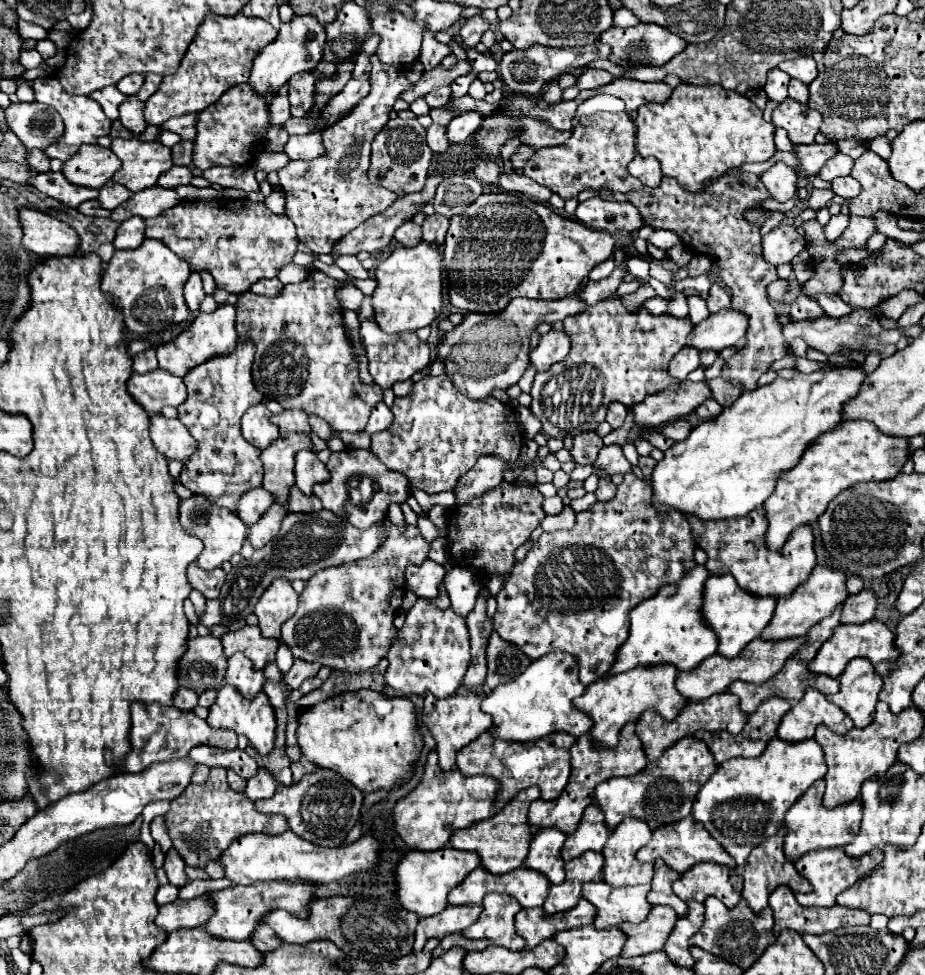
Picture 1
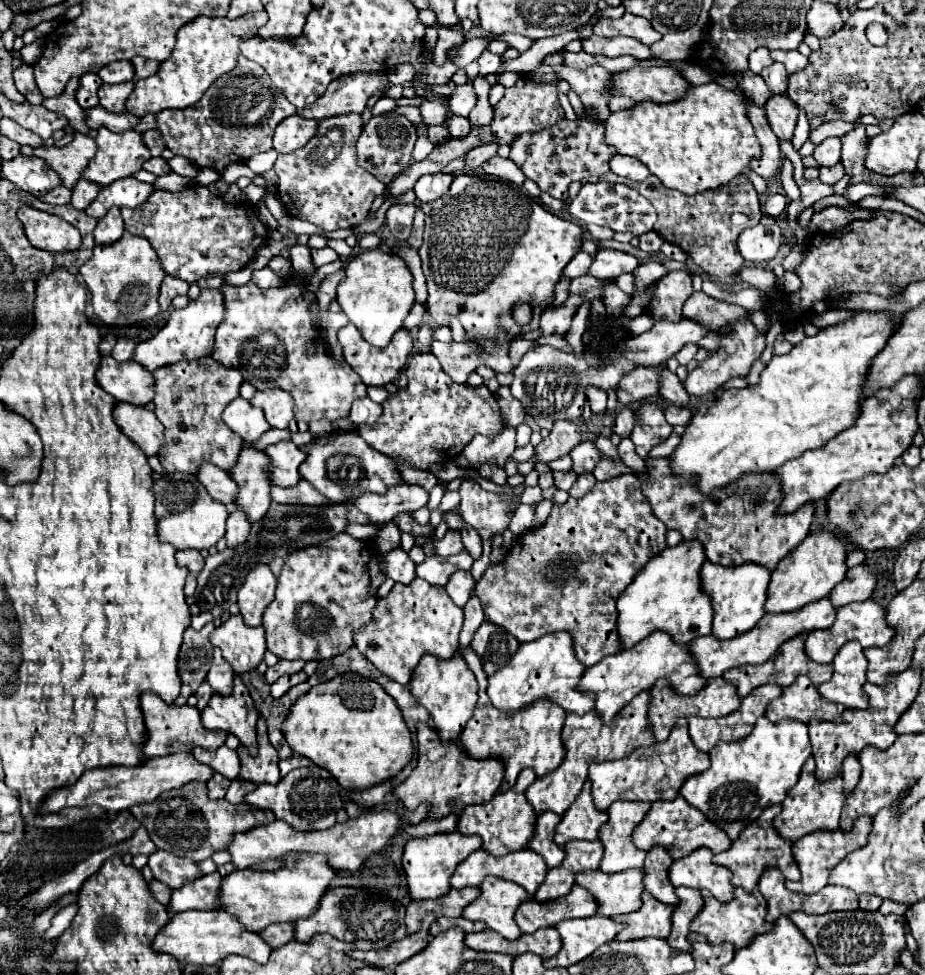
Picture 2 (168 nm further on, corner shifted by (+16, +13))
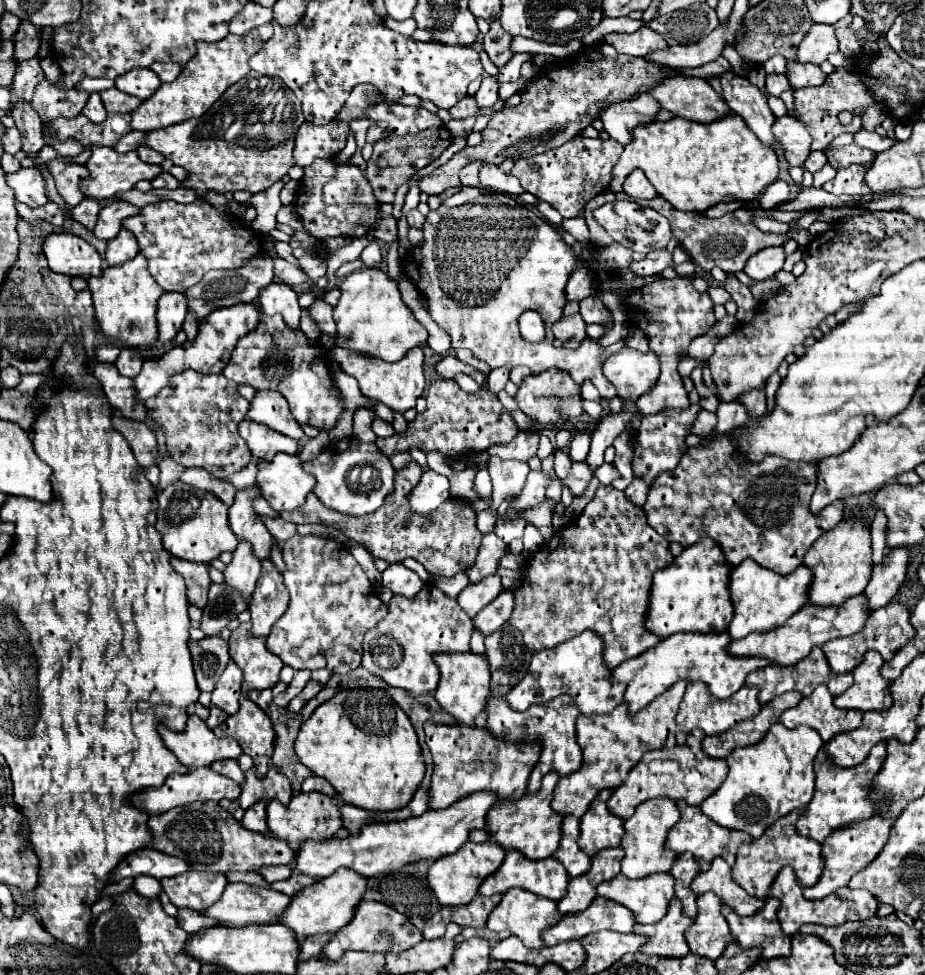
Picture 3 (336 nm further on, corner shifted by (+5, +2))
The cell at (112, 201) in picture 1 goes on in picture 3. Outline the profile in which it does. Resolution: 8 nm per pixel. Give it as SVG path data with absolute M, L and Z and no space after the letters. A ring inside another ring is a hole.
M85 198L81 204L77 204L75 208L71 208L71 218L77 220L79 224L83 224L87 230L95 228L97 222L97 214L99 214L101 204L93 198Z

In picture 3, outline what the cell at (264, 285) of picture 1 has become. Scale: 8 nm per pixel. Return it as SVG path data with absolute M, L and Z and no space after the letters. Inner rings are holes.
M269 284L259 294L261 308L267 316L281 314L285 324L293 330L299 330L299 318L301 318L301 306L297 302L297 294L287 284Z

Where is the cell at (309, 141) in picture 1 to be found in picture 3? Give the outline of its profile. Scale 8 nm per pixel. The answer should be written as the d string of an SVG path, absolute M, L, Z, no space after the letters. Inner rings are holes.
M303 122L295 138L293 156L299 166L309 166L315 158L333 158L345 148L347 136L347 122L329 122L325 126Z

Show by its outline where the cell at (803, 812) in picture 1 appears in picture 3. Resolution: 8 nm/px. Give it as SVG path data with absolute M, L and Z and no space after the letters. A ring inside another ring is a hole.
M879 742L879 746L873 746L867 760L855 766L855 770L839 770L839 766L831 766L831 762L827 762L827 754L823 754L823 748L821 748L821 752L815 758L815 776L817 776L815 796L805 808L805 812L799 816L797 832L817 842L823 842L833 830L849 822L859 822L859 820L875 816L875 806L867 802L867 794L871 794L871 782L875 774L879 772L879 766L883 766L883 754L887 754L885 748L887 748L885 742Z

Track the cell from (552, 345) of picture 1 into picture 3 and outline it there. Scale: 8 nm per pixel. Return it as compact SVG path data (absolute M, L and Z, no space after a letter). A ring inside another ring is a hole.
M575 314L575 316L569 316L569 318L561 318L559 322L555 322L551 326L553 330L553 336L561 342L567 342L567 340L585 340L587 334L585 334L585 322L581 318L581 314Z

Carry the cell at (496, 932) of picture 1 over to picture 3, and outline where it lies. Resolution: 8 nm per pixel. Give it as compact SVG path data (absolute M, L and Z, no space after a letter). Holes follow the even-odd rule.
M509 890L503 894L503 900L499 902L499 906L489 914L487 920L487 928L493 932L501 932L501 930L511 930L517 938L523 940L523 944L527 948L541 948L543 940L541 934L543 930L555 926L559 922L559 910L557 910L557 902L549 900L549 898L539 898L537 894L531 894L529 890Z

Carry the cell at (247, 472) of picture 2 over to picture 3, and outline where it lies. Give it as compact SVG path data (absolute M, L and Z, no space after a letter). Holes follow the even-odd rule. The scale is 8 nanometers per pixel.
M257 486L237 492L235 504L229 508L229 526L239 542L251 544L255 558L265 560L265 558L269 558L273 538L253 510L253 498L257 494L259 494Z

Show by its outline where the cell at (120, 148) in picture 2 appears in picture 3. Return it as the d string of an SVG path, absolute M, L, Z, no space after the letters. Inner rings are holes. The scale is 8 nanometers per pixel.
M91 146L91 158L85 162L85 166L89 170L89 178L85 178L79 186L81 186L81 192L87 198L93 198L93 200L113 198L117 192L131 190L135 186L135 182L139 182L139 180L153 180L159 172L163 172L161 166L153 166L153 164L141 162L135 152L117 154L109 146Z

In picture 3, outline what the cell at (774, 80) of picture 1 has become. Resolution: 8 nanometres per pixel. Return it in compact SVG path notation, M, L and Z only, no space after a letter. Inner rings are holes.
M773 56L773 58L769 58L767 62L763 62L761 66L765 68L767 74L771 74L771 72L775 72L775 74L785 74L785 64L787 64L787 60L785 60L783 56Z

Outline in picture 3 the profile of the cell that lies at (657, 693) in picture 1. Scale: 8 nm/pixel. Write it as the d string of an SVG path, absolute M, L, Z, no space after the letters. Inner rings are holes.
M679 632L663 638L655 648L625 660L621 666L613 670L615 680L625 682L625 702L629 704L629 712L635 714L647 704L651 704L659 694L663 694L677 680L701 680L709 686L711 694L719 700L727 700L731 694L745 686L745 678L749 672L769 666L767 658L739 658L727 652L731 644L731 636L723 634L687 634Z

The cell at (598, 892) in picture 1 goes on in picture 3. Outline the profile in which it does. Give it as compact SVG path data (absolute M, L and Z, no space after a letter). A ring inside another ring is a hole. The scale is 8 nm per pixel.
M669 872L651 874L639 880L619 874L611 882L599 884L597 894L627 906L639 924L655 924L667 914L667 906L675 896L673 884L675 880Z

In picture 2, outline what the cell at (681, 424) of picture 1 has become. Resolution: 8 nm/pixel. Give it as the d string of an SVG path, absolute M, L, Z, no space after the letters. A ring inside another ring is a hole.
M668 405L666 409L664 409L664 417L666 417L666 421L672 425L672 427L684 427L686 423L688 423L688 419L690 419L690 415L692 415L692 411L688 409L688 407L676 407L676 405Z

